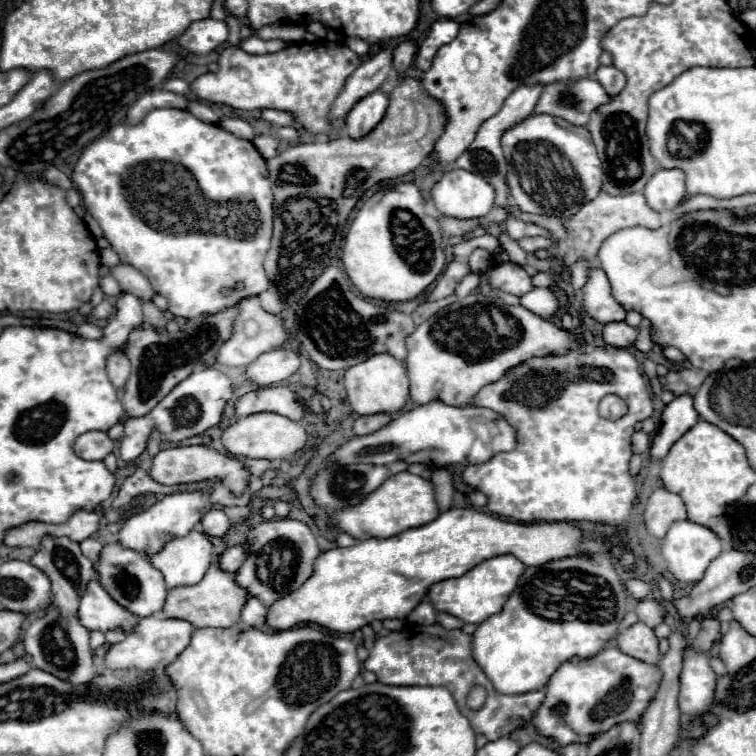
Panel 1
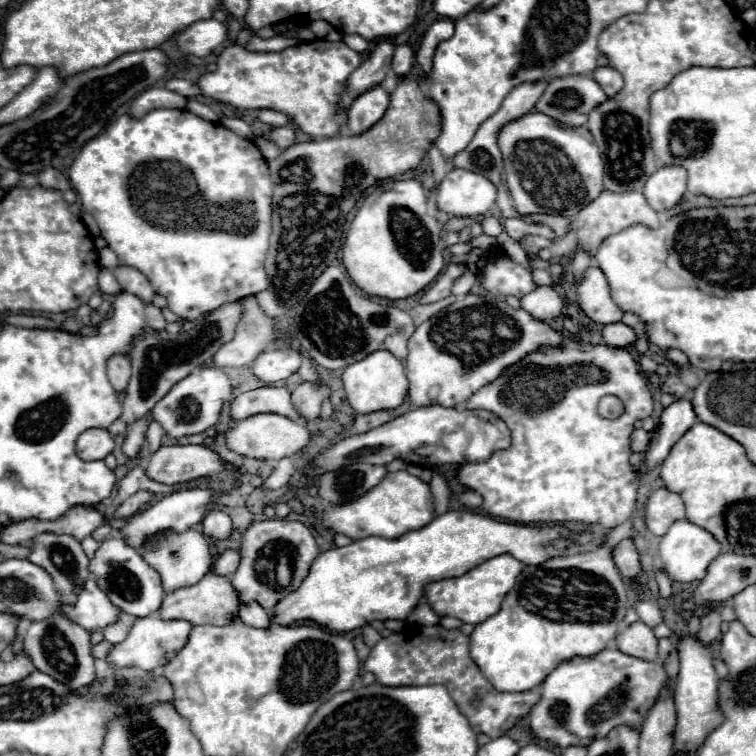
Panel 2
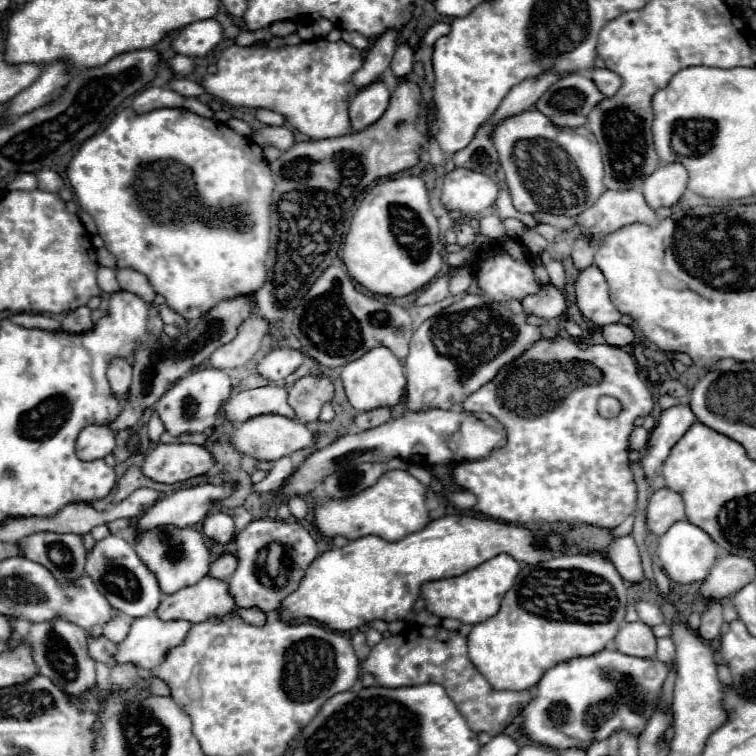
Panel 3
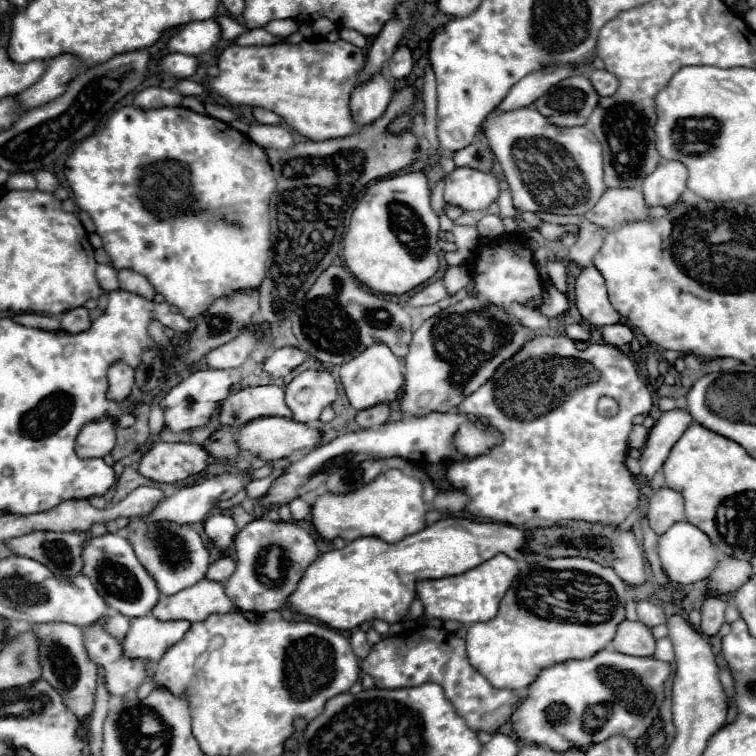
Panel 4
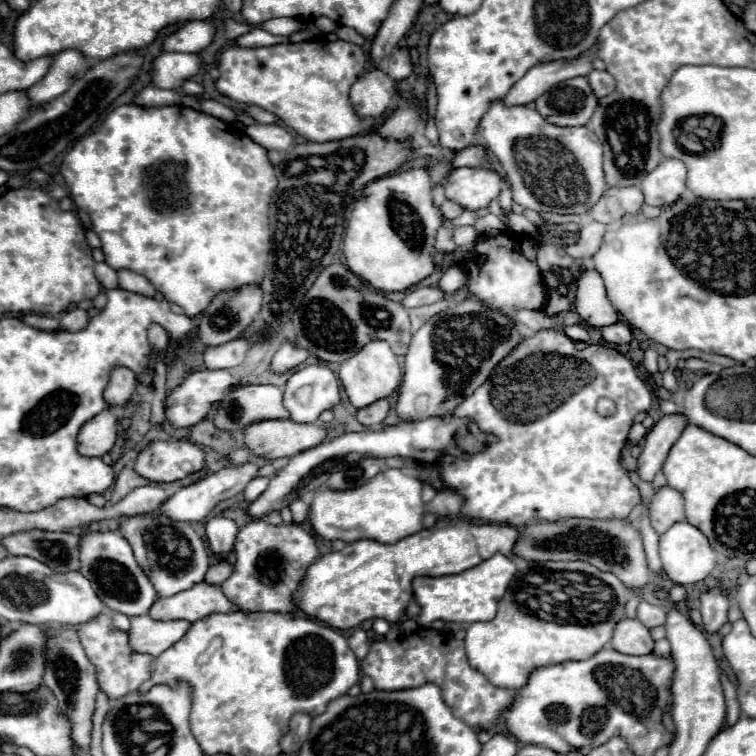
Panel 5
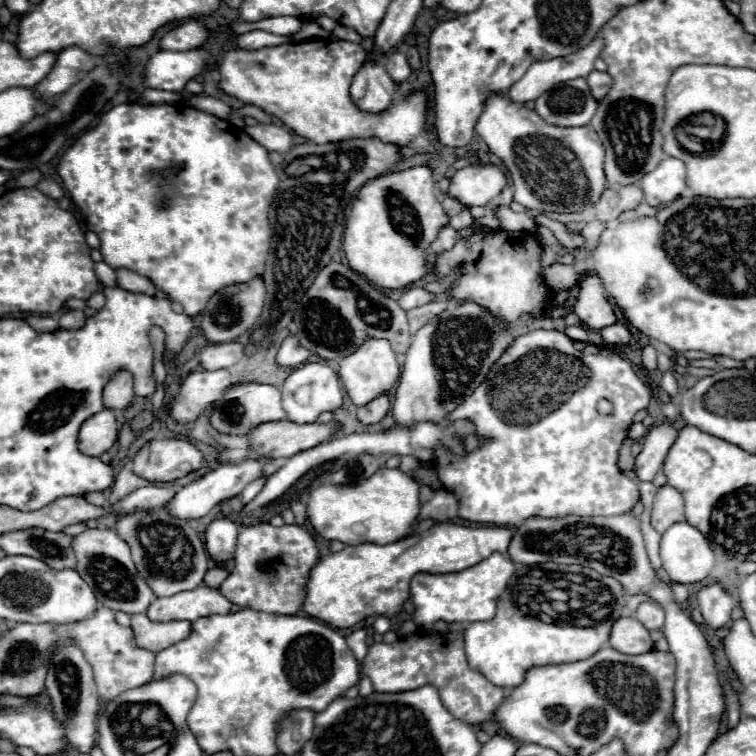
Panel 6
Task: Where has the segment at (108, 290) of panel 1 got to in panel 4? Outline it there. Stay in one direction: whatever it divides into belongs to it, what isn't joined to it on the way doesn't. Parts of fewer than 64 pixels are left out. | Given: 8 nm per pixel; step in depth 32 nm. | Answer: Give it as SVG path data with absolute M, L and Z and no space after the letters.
M98 264L96 268L96 280L100 284L100 288L104 292L112 292L112 290L118 290L118 280L116 280L116 270L112 266L104 266L104 264Z

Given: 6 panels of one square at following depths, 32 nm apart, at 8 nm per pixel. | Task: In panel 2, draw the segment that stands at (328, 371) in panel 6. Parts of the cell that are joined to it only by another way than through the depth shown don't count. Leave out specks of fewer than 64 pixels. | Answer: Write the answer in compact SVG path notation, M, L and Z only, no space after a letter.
M304 382L292 390L292 402L304 418L316 418L320 416L320 404L328 394L330 390L326 386Z

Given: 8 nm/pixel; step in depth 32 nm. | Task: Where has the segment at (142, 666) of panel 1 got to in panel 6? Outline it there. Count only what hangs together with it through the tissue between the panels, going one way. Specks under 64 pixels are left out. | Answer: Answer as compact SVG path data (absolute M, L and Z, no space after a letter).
M146 614L132 616L132 632L134 642L138 648L150 650L154 654L162 652L164 648L184 640L190 632L190 622L154 622Z

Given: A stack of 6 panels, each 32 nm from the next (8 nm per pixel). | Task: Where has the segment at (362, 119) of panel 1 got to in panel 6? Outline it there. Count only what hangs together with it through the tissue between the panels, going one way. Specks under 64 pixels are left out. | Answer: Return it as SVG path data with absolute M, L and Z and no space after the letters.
M368 62L354 76L350 98L362 112L380 114L392 104L396 92L394 88L396 82L386 74L384 68L376 62Z

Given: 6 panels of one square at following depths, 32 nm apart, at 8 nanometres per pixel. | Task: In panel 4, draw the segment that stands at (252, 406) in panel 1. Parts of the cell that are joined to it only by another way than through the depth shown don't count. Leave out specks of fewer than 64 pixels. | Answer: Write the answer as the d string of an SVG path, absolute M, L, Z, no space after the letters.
M274 384L244 388L236 394L230 394L220 406L220 422L232 428L240 428L258 416L292 418L292 410L286 406L284 388Z

